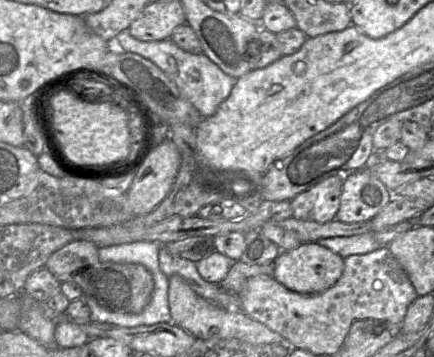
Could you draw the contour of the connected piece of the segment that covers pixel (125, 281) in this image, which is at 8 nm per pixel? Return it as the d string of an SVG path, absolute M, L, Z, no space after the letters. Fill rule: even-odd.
M75 240L55 251L48 258L45 267L62 282L77 284L83 298L93 299L108 312L139 314L149 304L154 290L154 280L150 271L141 264L102 262L99 248L86 240Z

